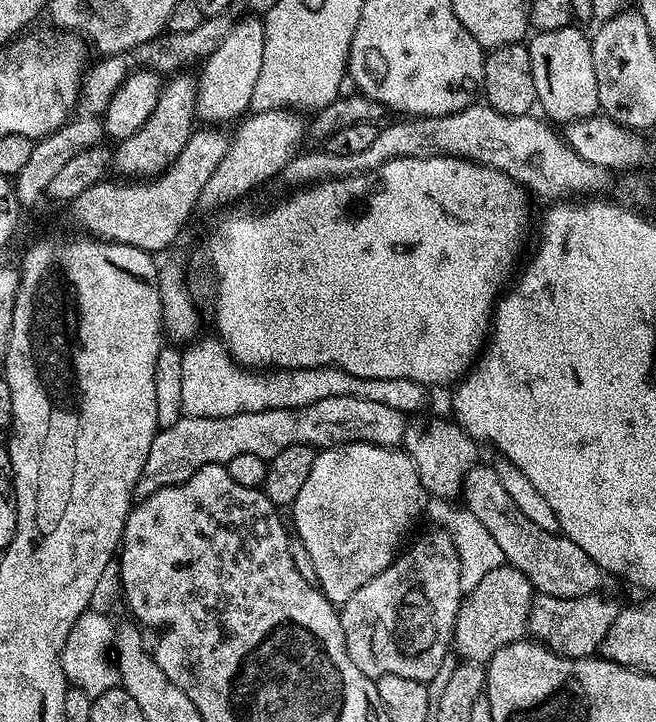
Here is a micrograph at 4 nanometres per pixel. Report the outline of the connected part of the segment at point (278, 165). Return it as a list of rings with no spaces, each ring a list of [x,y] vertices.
[[[286,108],[245,115],[235,125],[236,133],[231,133],[226,154],[222,162],[218,162],[218,170],[214,170],[214,174],[210,174],[210,182],[202,186],[199,203],[203,207],[205,205],[208,208],[216,208],[219,204],[250,191],[271,176],[279,177],[286,162],[297,155],[301,147],[300,139],[306,136],[306,120],[300,116],[303,115],[299,111]]]

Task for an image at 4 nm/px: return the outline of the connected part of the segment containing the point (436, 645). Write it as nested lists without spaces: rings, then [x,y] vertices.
[[[431,530],[420,536],[416,544],[397,555],[382,574],[370,578],[339,609],[344,645],[358,670],[370,677],[399,674],[401,678],[414,678],[425,682],[435,678],[445,667],[444,659],[453,647],[452,635],[462,599],[458,550],[448,533]]]

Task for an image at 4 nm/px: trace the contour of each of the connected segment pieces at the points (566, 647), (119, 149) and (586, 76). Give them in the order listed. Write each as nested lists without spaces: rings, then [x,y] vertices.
[[[597,594],[559,600],[553,596],[537,595],[528,615],[528,632],[559,656],[569,656],[575,660],[595,657],[600,651],[600,643],[622,611],[621,605],[616,605],[612,600],[603,600],[602,597],[603,595]]]
[[[176,74],[163,81],[160,97],[146,122],[130,138],[119,141],[112,152],[112,164],[124,178],[151,178],[164,172],[182,154],[182,146],[193,134],[196,116],[196,86],[188,74]]]
[[[569,26],[562,30],[536,32],[527,41],[527,45],[530,66],[534,66],[534,90],[539,107],[544,107],[543,115],[560,126],[597,115],[600,99],[591,39],[587,35],[584,37],[576,26]]]

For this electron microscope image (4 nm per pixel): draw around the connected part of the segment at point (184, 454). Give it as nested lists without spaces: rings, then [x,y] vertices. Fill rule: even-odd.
[[[330,394],[313,404],[301,408],[263,408],[261,412],[239,412],[233,416],[202,418],[201,416],[181,416],[174,426],[161,428],[156,433],[146,458],[146,466],[136,483],[135,495],[143,498],[154,494],[159,488],[180,484],[189,480],[202,466],[207,464],[227,465],[237,454],[258,454],[258,458],[274,459],[286,446],[310,446],[317,450],[336,448],[339,444],[377,444],[383,448],[396,448],[404,439],[406,427],[405,413],[382,402],[368,400],[365,396],[351,394]]]

